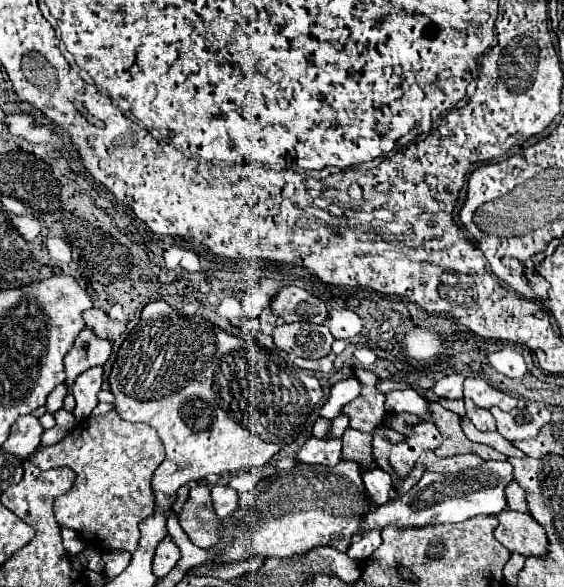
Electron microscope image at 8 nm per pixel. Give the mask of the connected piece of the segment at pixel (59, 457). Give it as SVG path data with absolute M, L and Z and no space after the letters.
M114 409L78 423L60 443L42 447L32 457L40 469L70 467L76 473L68 493L54 501L54 515L62 527L74 529L90 549L130 551L140 541L140 521L152 515L154 493L150 487L156 467L164 461L164 447L146 423L128 423Z

